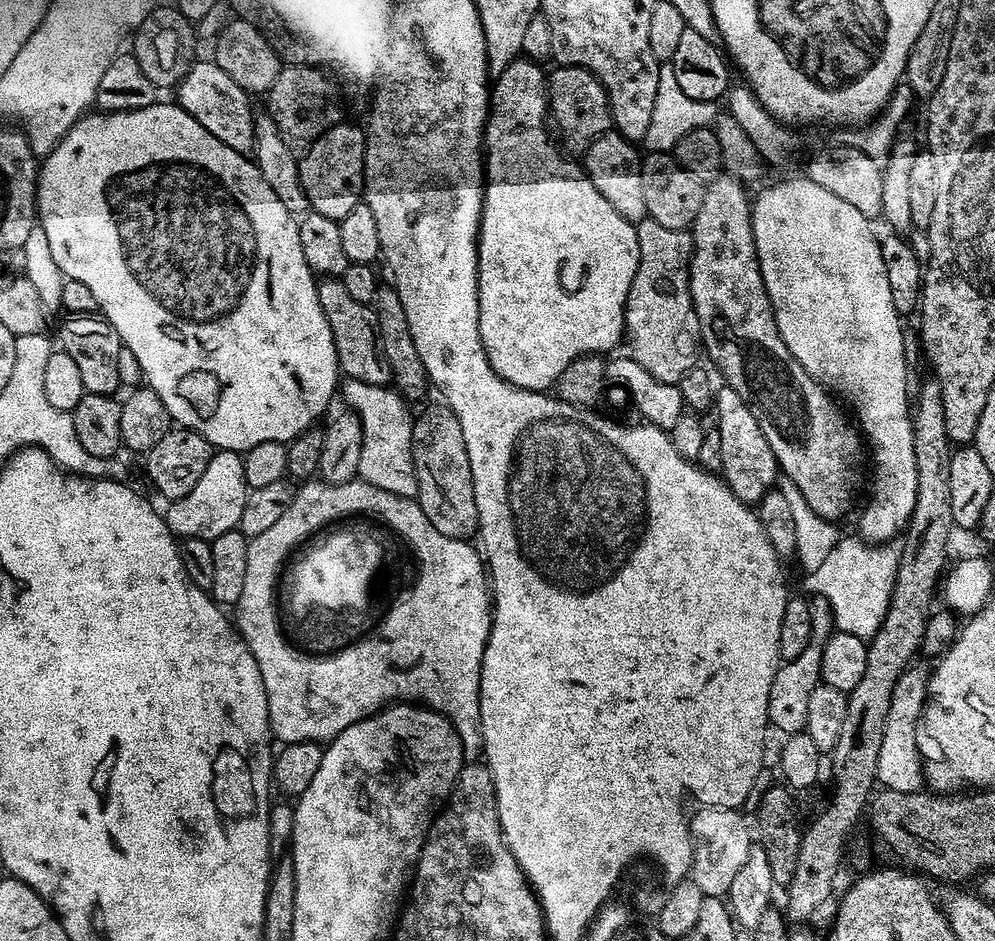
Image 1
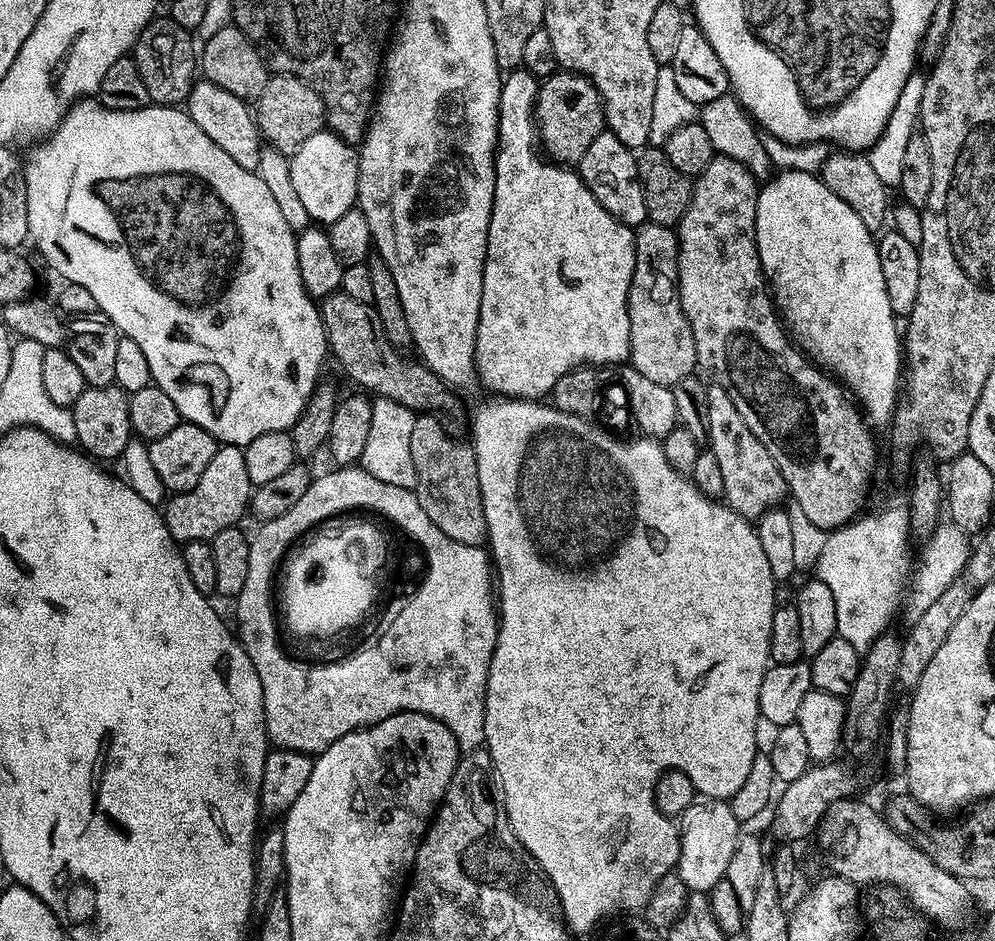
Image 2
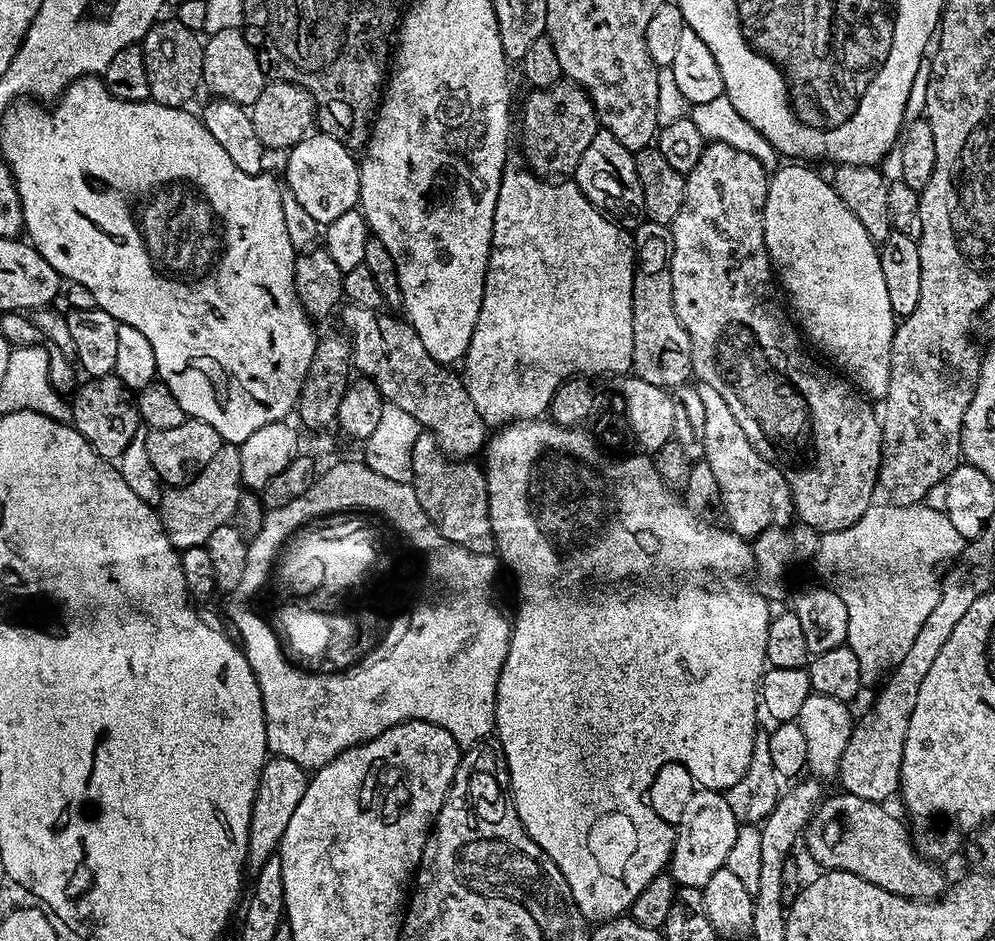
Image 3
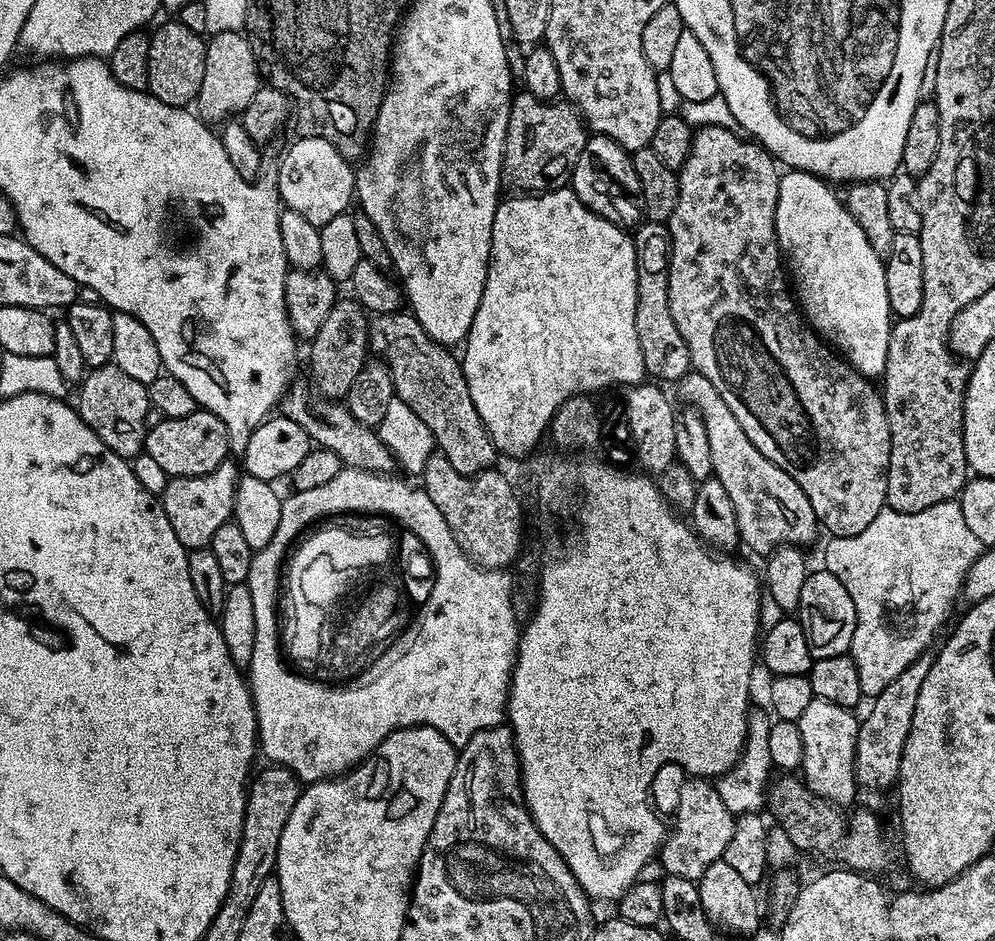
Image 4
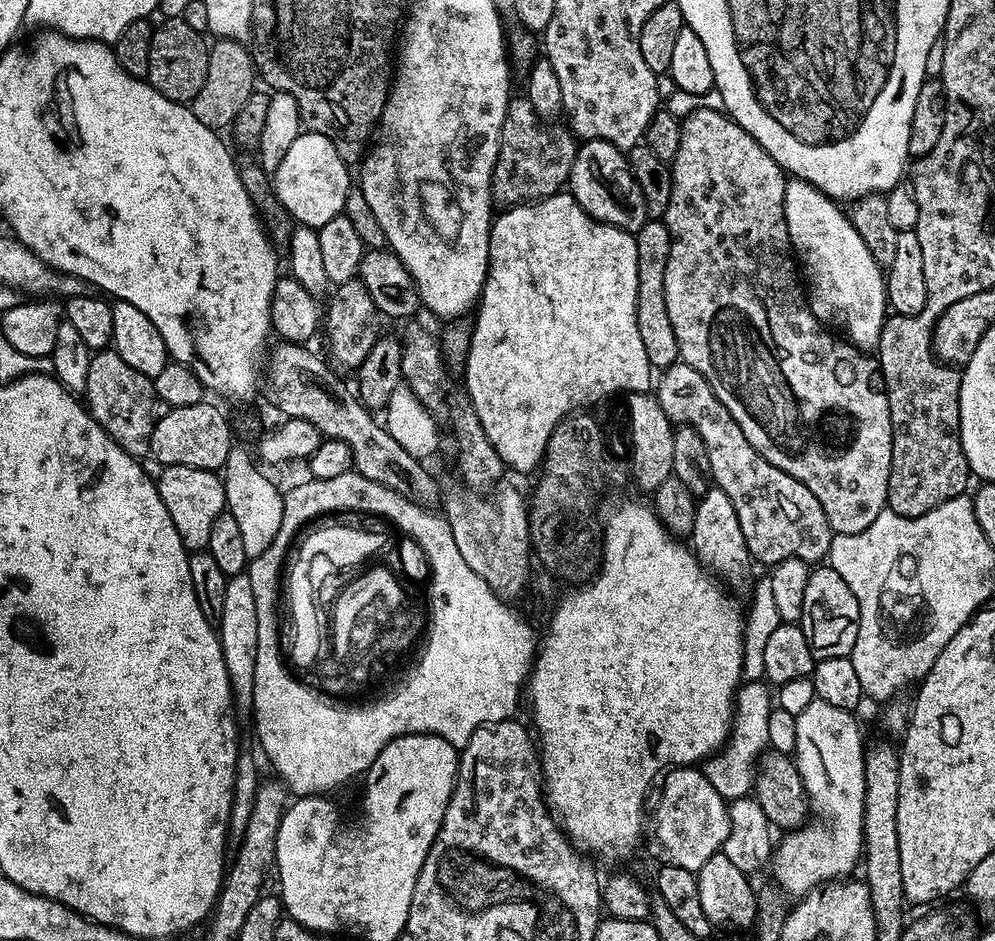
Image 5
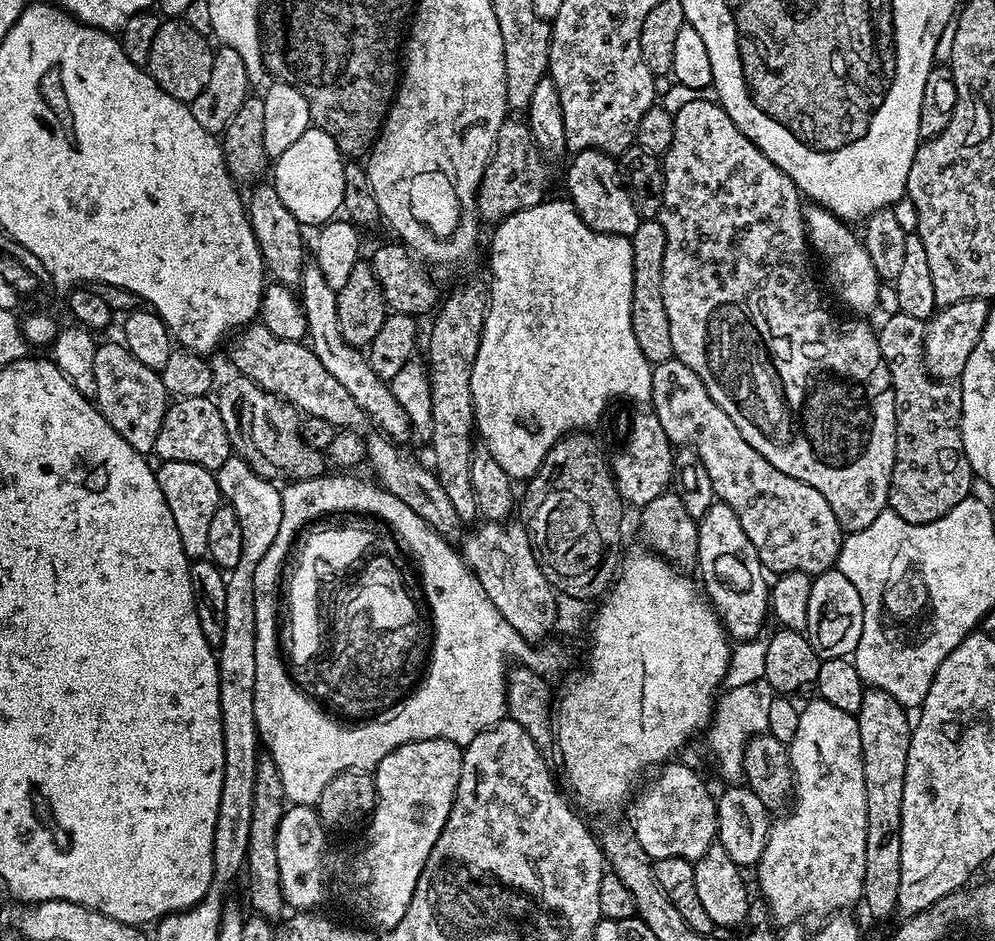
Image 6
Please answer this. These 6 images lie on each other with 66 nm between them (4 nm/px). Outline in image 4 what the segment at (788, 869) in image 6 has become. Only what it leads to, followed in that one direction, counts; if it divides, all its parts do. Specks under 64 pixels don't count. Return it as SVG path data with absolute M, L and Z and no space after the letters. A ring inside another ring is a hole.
M812 698L808 700L806 710L802 710L802 718L798 721L804 747L802 779L815 796L821 796L837 806L850 803L858 793L854 754L860 726L857 717L852 716L855 715L849 709L834 706L834 702Z

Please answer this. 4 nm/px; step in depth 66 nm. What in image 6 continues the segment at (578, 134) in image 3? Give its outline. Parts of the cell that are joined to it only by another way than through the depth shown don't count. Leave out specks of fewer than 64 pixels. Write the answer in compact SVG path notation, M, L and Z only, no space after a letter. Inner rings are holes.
M505 118L498 130L496 146L492 149L476 195L476 211L481 221L488 223L489 220L492 226L522 210L543 204L549 195L549 161L540 152L527 123L523 119L512 119Z

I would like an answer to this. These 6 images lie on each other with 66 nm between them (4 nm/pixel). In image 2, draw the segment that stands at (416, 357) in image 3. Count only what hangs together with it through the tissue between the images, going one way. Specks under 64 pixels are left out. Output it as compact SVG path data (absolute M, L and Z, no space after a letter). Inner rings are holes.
M341 290L325 297L320 309L329 351L349 378L360 385L357 387L413 410L440 410L436 408L444 408L451 402L453 393L444 381L437 378L422 362L407 360L404 357L407 355L385 338L381 319L371 304L360 303Z

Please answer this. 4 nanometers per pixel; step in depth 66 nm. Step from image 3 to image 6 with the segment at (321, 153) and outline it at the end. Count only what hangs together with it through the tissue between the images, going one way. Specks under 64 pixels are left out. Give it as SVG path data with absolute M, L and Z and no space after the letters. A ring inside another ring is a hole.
M313 126L294 142L294 146L287 148L286 154L275 157L270 180L276 185L278 198L282 198L286 210L290 210L302 226L323 226L343 209L345 163L334 138L330 138L326 130Z

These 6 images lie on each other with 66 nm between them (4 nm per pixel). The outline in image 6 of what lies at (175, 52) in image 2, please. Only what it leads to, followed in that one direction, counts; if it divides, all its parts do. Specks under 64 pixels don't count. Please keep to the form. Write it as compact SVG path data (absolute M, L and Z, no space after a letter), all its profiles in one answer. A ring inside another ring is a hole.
M168 18L161 23L158 34L154 34L154 43L150 49L150 58L146 71L152 75L154 82L170 94L170 98L178 98L191 102L202 94L206 81L210 79L213 45L208 45L209 37L203 32L194 30L183 18Z

